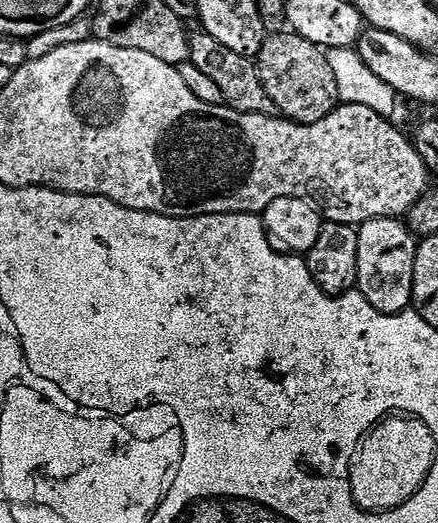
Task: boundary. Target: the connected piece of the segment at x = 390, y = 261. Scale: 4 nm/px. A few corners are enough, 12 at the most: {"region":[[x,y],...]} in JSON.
{"region":[[406,222],[358,224],[359,294],[383,315],[412,306]]}

